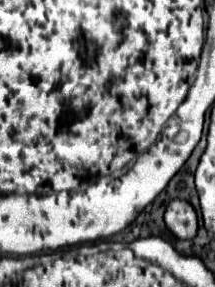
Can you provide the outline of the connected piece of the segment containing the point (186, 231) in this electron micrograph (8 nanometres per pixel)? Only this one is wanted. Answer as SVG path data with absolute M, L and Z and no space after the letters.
M171 201L165 211L165 225L177 239L193 239L197 233L197 213L187 201Z

